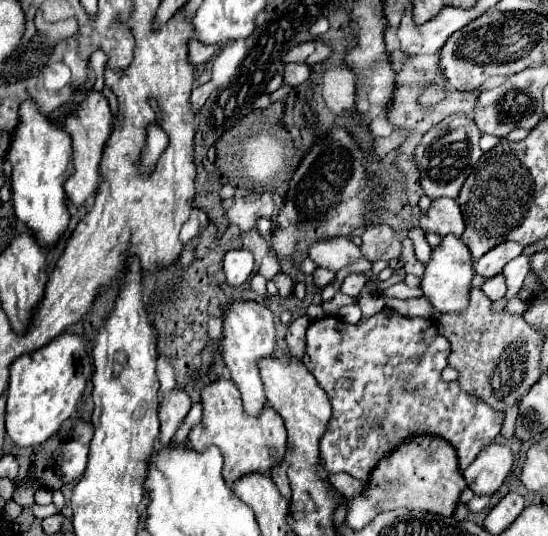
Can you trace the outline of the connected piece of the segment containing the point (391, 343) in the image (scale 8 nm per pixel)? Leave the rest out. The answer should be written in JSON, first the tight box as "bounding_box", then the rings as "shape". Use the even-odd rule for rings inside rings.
{"bounding_box":[302,313,504,481],"shape":[[[376,313],[364,323],[350,325],[330,315],[314,321],[306,333],[306,353],[302,363],[316,377],[318,385],[328,393],[332,403],[332,417],[328,429],[320,439],[320,457],[330,473],[350,473],[362,481],[370,479],[374,467],[388,457],[396,447],[416,435],[436,435],[452,443],[458,453],[460,473],[478,457],[478,453],[494,441],[504,423],[504,413],[492,409],[476,395],[460,389],[458,383],[440,379],[442,369],[448,365],[450,343],[438,333],[438,323],[424,317],[402,317],[398,313]]]}

